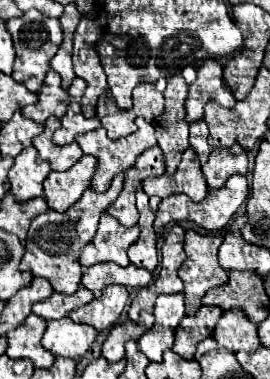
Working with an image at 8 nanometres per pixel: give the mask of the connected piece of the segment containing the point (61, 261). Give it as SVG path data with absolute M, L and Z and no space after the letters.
M117 174L107 192L97 194L85 190L83 196L77 200L77 204L73 204L73 208L69 208L67 214L57 214L51 210L47 214L37 216L29 228L25 254L19 268L23 272L29 270L33 276L47 278L55 292L63 292L63 294L77 292L83 276L83 268L81 264L77 264L77 256L81 254L81 248L89 244L89 240L93 240L93 232L97 232L99 216L107 210L109 204L113 204L113 200L117 200L121 188L123 188L123 174Z

